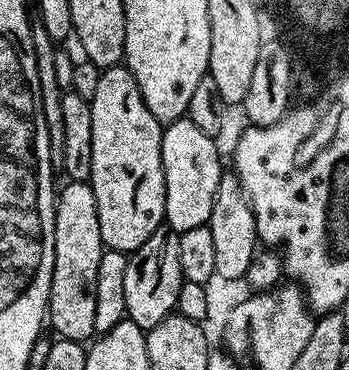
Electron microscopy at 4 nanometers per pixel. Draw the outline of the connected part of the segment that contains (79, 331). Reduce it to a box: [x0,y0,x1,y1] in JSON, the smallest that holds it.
[47,180,103,343]

